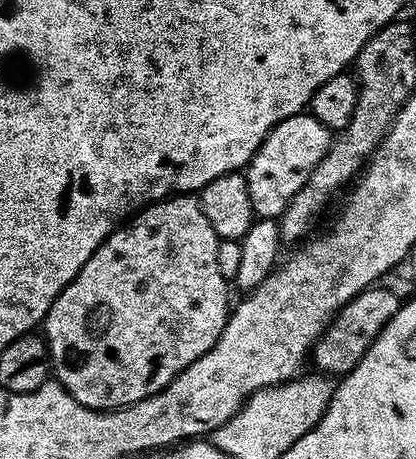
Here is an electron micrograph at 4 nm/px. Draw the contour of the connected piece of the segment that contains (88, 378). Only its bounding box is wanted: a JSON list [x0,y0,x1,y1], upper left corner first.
[42,195,230,411]

